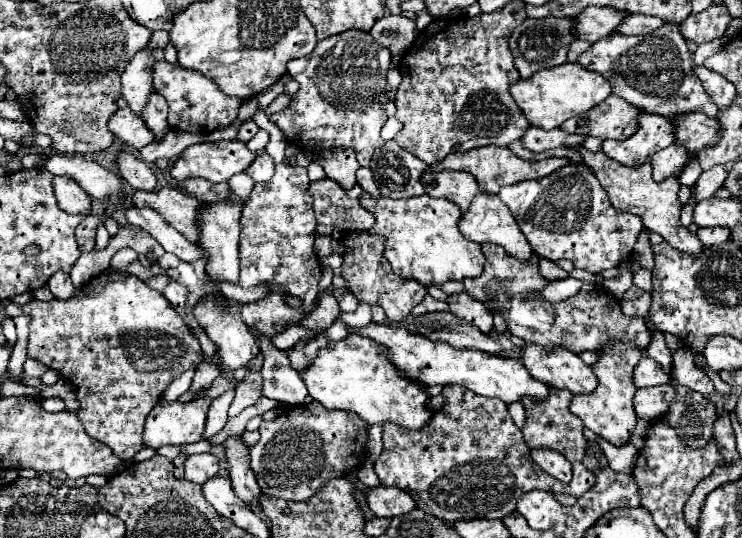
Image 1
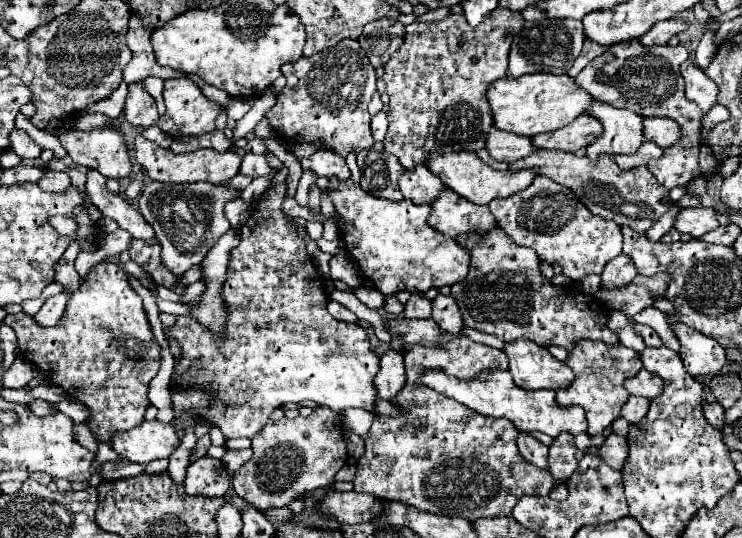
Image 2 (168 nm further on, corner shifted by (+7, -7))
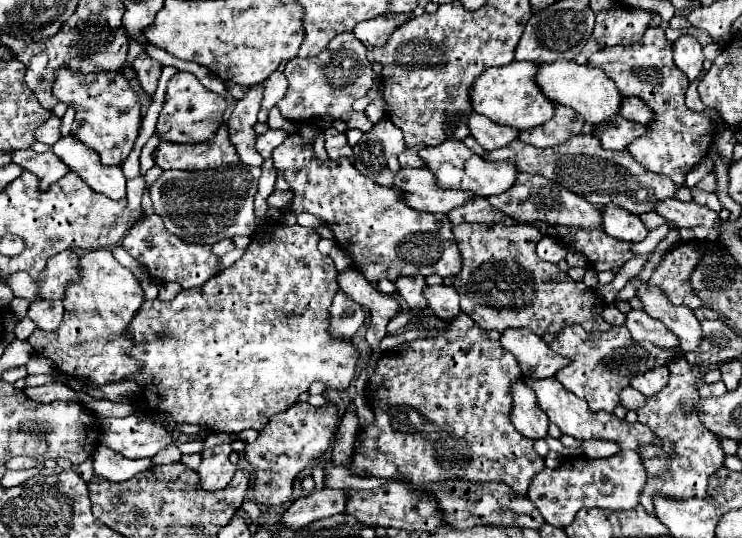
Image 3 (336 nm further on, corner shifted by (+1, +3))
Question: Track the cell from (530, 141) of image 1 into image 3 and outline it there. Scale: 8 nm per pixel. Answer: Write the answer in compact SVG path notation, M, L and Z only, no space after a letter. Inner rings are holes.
M469 113L467 117L467 127L471 129L471 135L475 137L475 141L491 151L491 149L499 149L505 147L507 143L515 141L519 131L511 129L511 127L503 127L503 125L495 125L493 121L489 121L487 117L479 117L479 113Z

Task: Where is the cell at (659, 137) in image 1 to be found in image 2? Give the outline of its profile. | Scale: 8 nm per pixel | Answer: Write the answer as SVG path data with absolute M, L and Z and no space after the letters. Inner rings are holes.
M599 101L589 109L593 117L603 123L603 135L599 135L589 147L587 157L597 161L599 155L633 155L639 151L645 137L641 135L641 117L629 109L613 109Z

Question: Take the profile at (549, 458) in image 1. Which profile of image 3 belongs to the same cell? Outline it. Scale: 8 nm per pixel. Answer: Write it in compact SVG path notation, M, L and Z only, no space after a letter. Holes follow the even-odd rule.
M519 379L515 385L511 385L511 397L513 397L513 409L511 409L511 423L519 433L523 433L529 439L543 439L547 435L549 419L539 409L535 401L535 393L527 385L523 385L523 379Z

